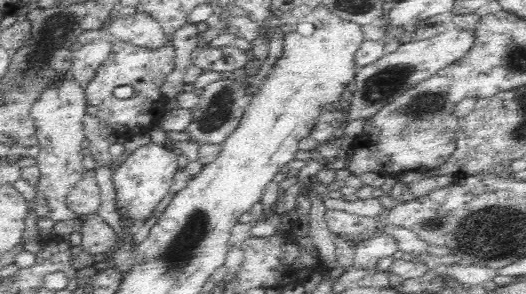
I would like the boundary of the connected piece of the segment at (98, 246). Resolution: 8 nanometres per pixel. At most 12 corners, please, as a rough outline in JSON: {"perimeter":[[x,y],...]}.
{"perimeter":[[97,214],[85,217],[81,247],[92,257],[119,239]]}

